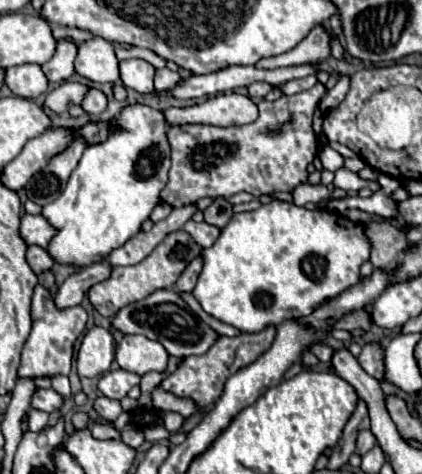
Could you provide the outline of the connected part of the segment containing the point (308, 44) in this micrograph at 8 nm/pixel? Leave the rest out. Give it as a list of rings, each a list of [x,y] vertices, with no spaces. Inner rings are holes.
[[[324,26],[312,28],[312,32],[290,52],[262,58],[256,66],[260,68],[280,68],[280,66],[296,66],[296,64],[312,64],[318,60],[326,60],[330,56],[330,38],[332,30]]]

